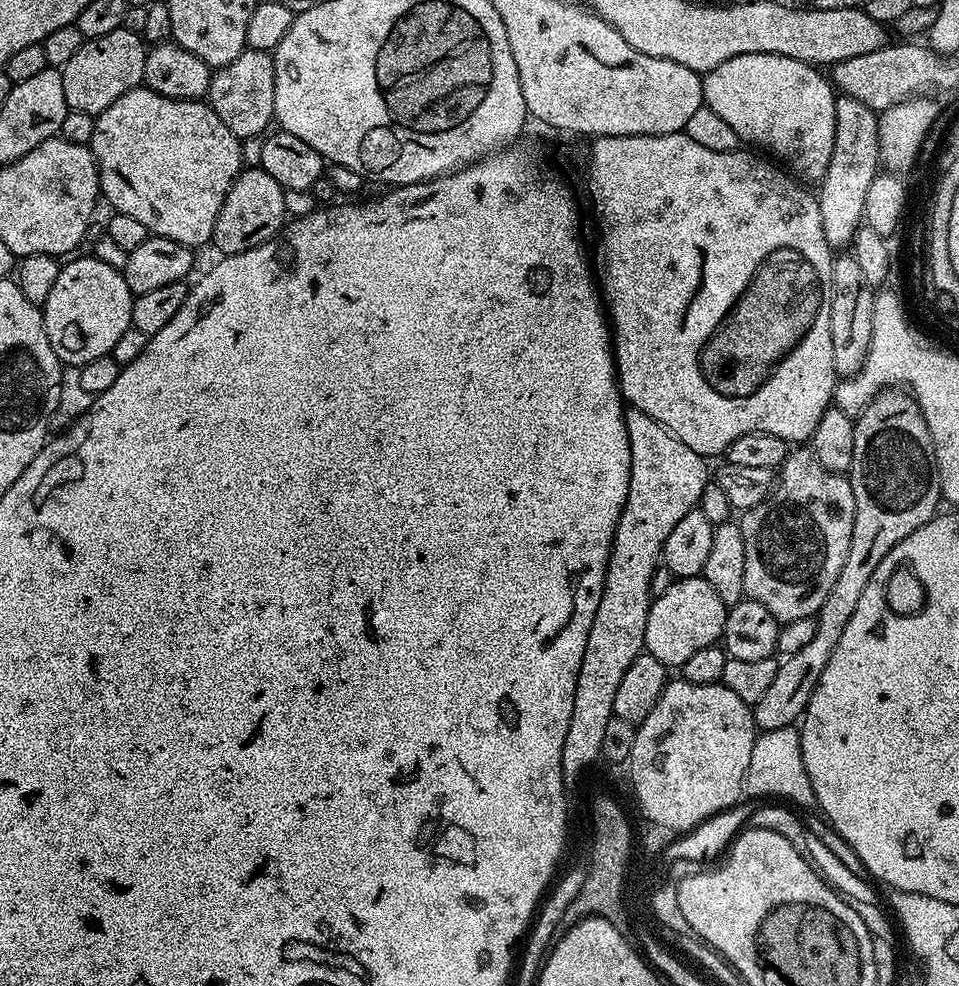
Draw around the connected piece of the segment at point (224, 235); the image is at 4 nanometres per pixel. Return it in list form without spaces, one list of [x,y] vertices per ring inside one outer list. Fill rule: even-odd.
[[[244,168],[230,186],[222,202],[222,210],[218,210],[218,222],[214,222],[211,243],[216,244],[220,254],[233,256],[270,242],[280,235],[286,223],[284,215],[288,212],[288,204],[284,199],[284,188],[278,186],[264,168]]]

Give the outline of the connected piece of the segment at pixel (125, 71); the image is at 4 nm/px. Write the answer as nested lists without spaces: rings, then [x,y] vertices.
[[[129,28],[110,30],[110,34],[102,34],[102,38],[85,40],[74,53],[74,58],[59,69],[62,74],[62,91],[66,93],[66,102],[74,112],[85,112],[97,117],[105,112],[122,94],[141,87],[144,83],[144,67],[146,66],[146,41],[139,32],[131,32]]]

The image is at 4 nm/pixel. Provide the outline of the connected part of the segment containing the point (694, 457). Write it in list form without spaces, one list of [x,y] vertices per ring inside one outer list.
[[[628,406],[624,410],[624,421],[626,422],[626,434],[630,438],[630,490],[626,494],[624,509],[612,539],[612,553],[608,559],[608,573],[606,574],[606,582],[602,590],[602,602],[598,602],[598,614],[594,614],[594,622],[590,626],[590,634],[586,638],[586,654],[582,654],[582,666],[578,670],[578,686],[574,690],[574,714],[570,714],[570,730],[566,730],[566,746],[562,746],[562,774],[564,775],[565,789],[568,790],[578,787],[580,779],[584,776],[584,771],[595,760],[599,761],[601,759],[600,751],[602,750],[602,738],[606,734],[606,722],[610,722],[612,711],[614,710],[614,693],[618,691],[618,685],[620,685],[622,678],[626,675],[626,670],[630,670],[630,662],[634,662],[634,658],[638,658],[644,652],[646,618],[648,617],[648,608],[652,605],[654,599],[651,592],[651,580],[654,578],[656,569],[662,564],[666,537],[670,535],[670,530],[674,530],[674,526],[678,526],[678,522],[682,522],[682,518],[686,518],[686,514],[690,514],[699,505],[702,498],[702,490],[710,482],[709,461],[705,457],[699,456],[694,450],[690,450],[690,446],[686,446],[686,442],[678,439],[673,432],[667,432],[659,422],[654,418],[650,418],[650,414],[642,414],[642,410]]]

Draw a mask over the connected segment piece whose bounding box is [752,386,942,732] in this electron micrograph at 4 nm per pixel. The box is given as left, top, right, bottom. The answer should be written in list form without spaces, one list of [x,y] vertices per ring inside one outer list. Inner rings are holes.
[[[893,386],[877,391],[869,400],[872,401],[864,404],[864,412],[854,420],[854,458],[850,479],[856,513],[850,550],[846,554],[846,562],[842,562],[842,570],[838,570],[838,578],[834,578],[834,586],[830,586],[830,594],[826,594],[826,602],[822,602],[815,614],[814,638],[810,638],[809,644],[802,646],[798,654],[790,654],[780,660],[778,674],[774,674],[774,683],[767,688],[765,696],[758,698],[752,708],[752,716],[756,719],[760,732],[793,727],[803,717],[814,694],[814,686],[818,686],[818,678],[822,678],[822,670],[826,670],[826,662],[830,662],[830,654],[834,654],[838,638],[842,638],[842,633],[846,631],[846,622],[850,622],[850,614],[854,614],[854,606],[858,606],[858,598],[862,598],[866,582],[870,582],[870,574],[878,570],[878,562],[882,562],[882,558],[886,558],[886,554],[890,554],[890,550],[898,546],[898,542],[902,542],[906,534],[914,534],[918,526],[930,522],[932,517],[937,515],[941,507],[939,504],[942,504],[940,471],[936,465],[934,442],[930,438],[926,418],[915,396],[903,387]]]

